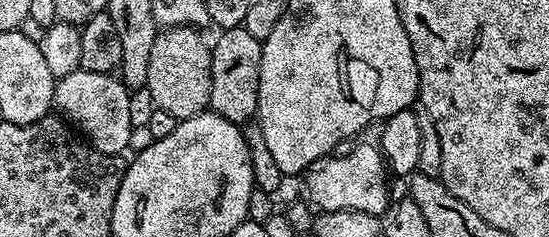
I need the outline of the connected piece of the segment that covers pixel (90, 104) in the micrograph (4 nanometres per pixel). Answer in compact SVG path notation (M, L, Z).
M81 70L61 76L56 81L54 104L59 115L100 152L105 152L107 156L119 157L120 151L128 148L133 130L129 115L130 92L125 88L124 81L115 75Z

